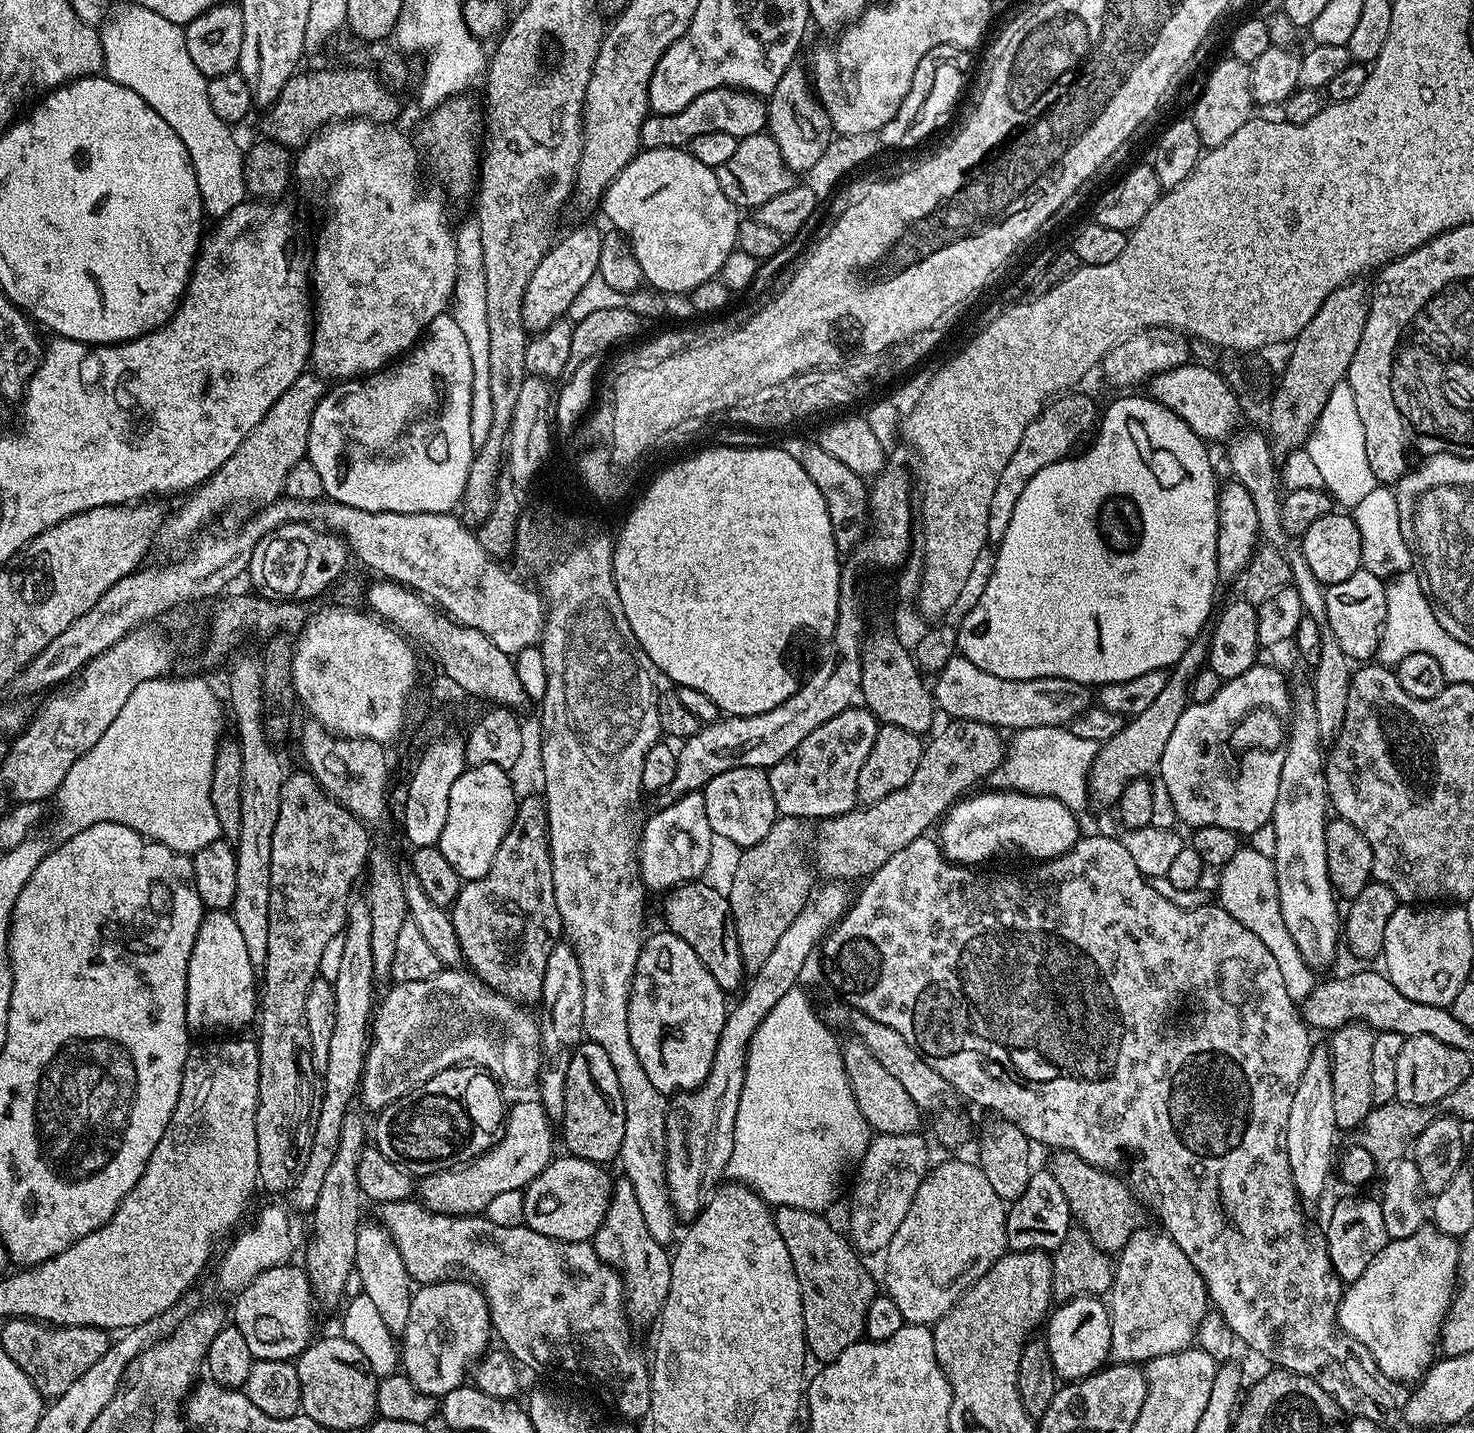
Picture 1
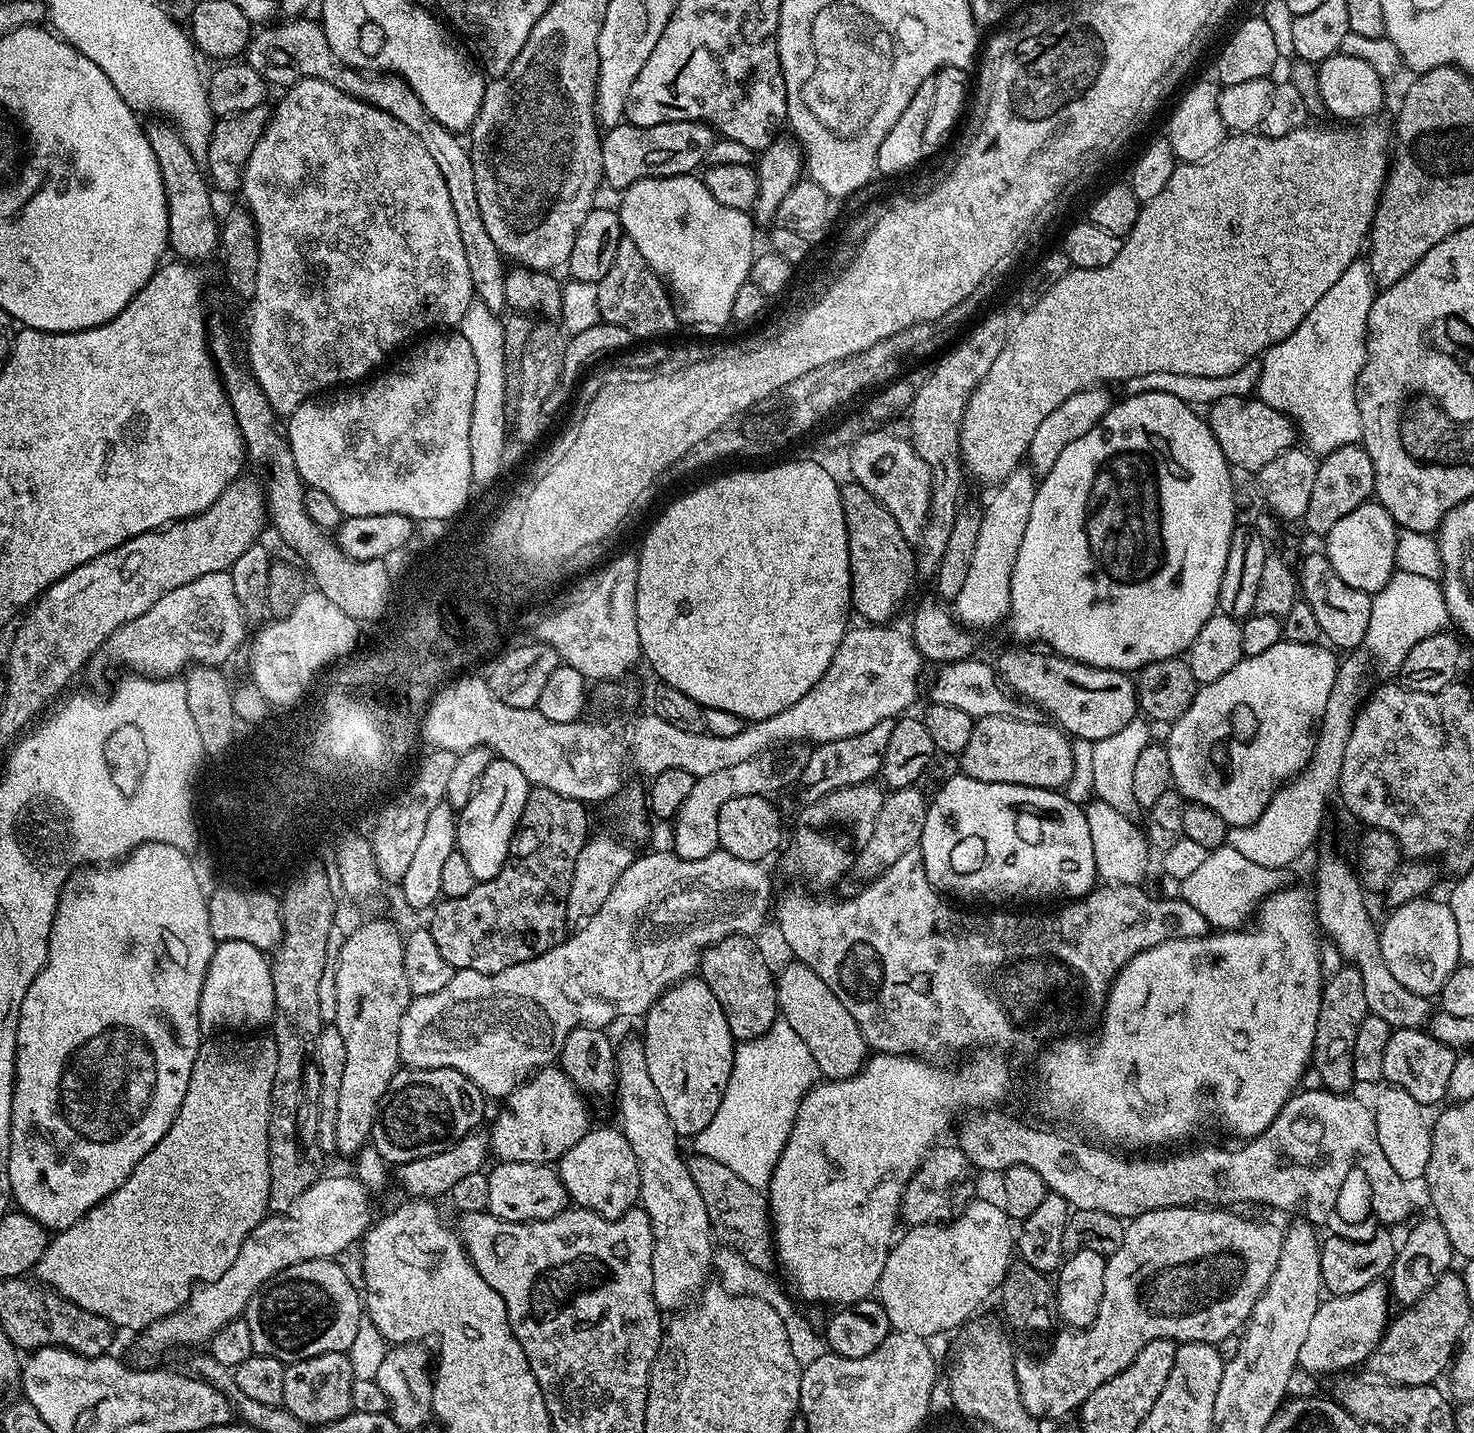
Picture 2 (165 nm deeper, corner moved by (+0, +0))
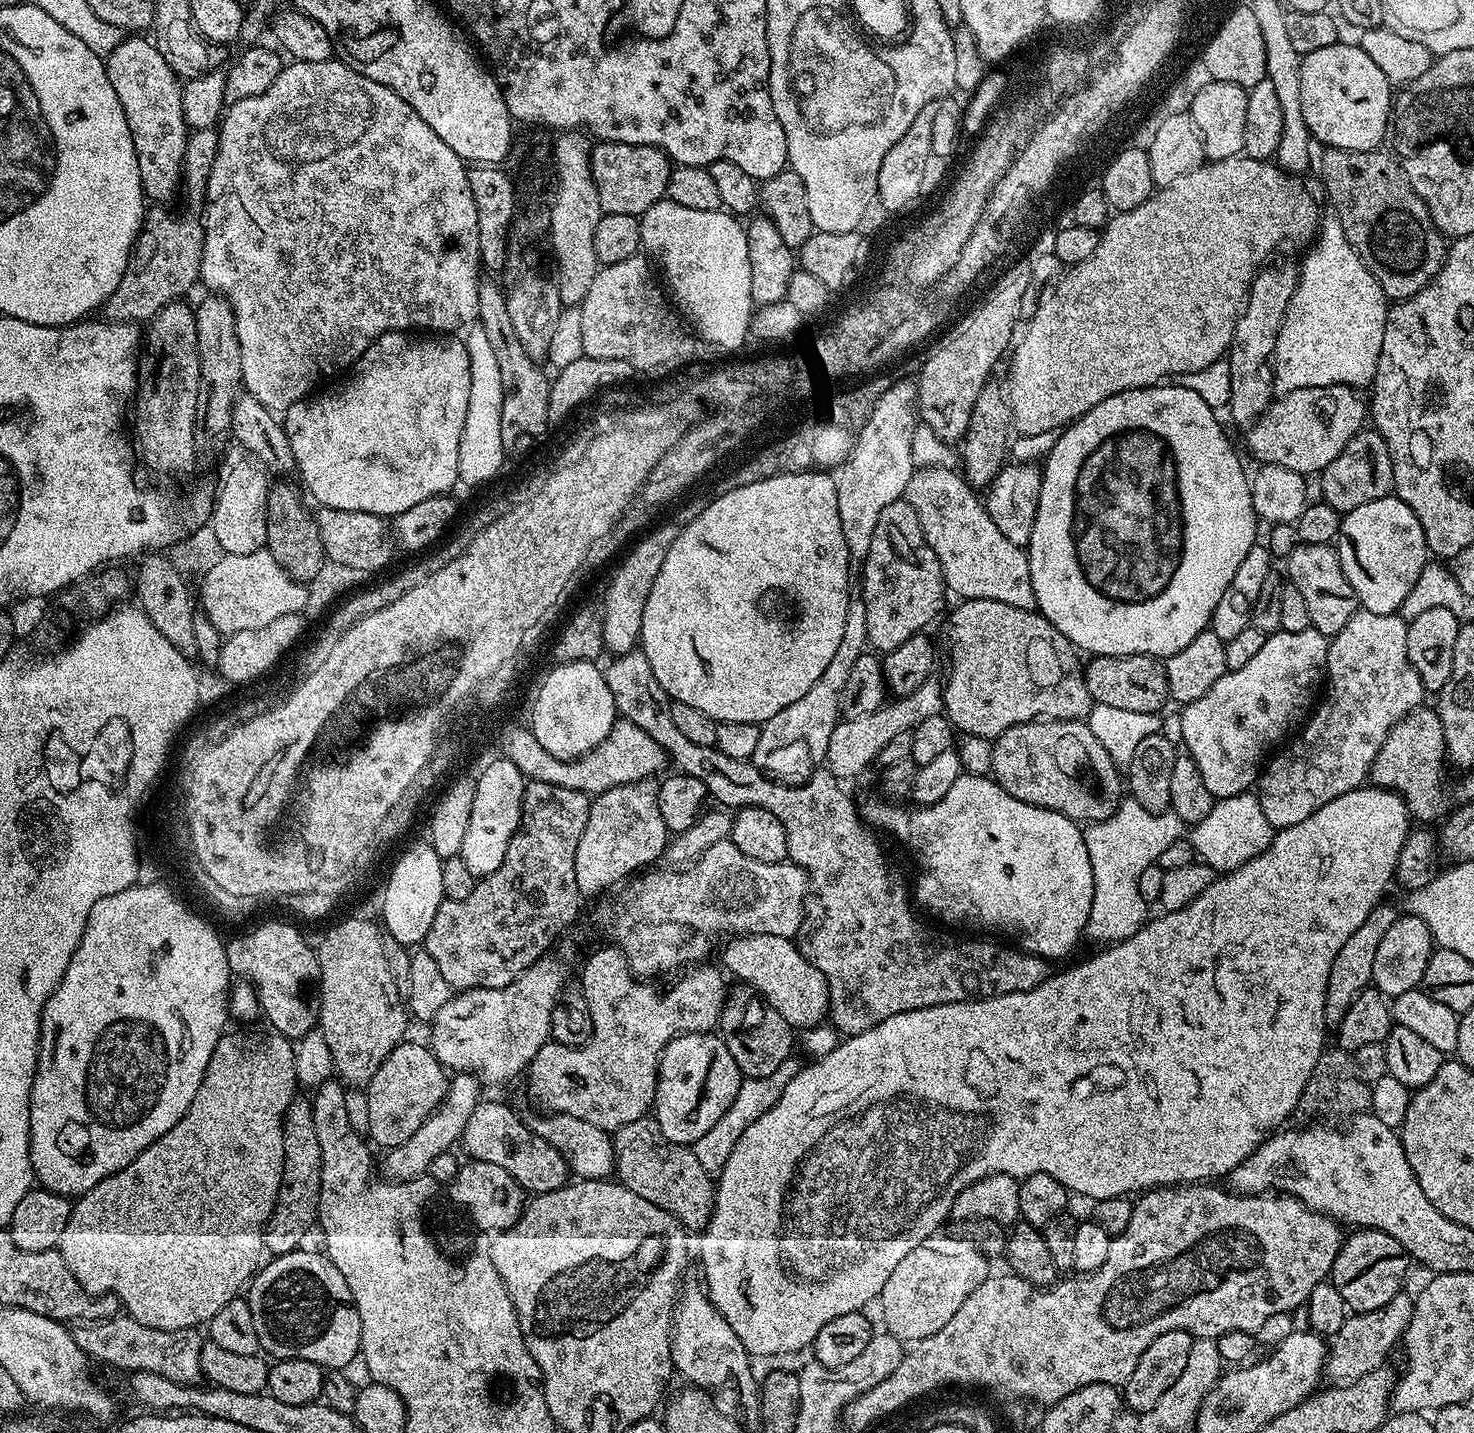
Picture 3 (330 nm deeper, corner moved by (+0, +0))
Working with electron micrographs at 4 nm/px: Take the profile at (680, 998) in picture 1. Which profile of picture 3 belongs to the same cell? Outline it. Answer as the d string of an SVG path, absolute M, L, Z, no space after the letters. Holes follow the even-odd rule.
M715 1031L686 1032L674 1037L662 1050L656 1075L654 1119L662 1134L670 1142L689 1146L702 1138L730 1110L741 1079L738 1062L734 1062L734 1054L730 1054L723 1035Z

